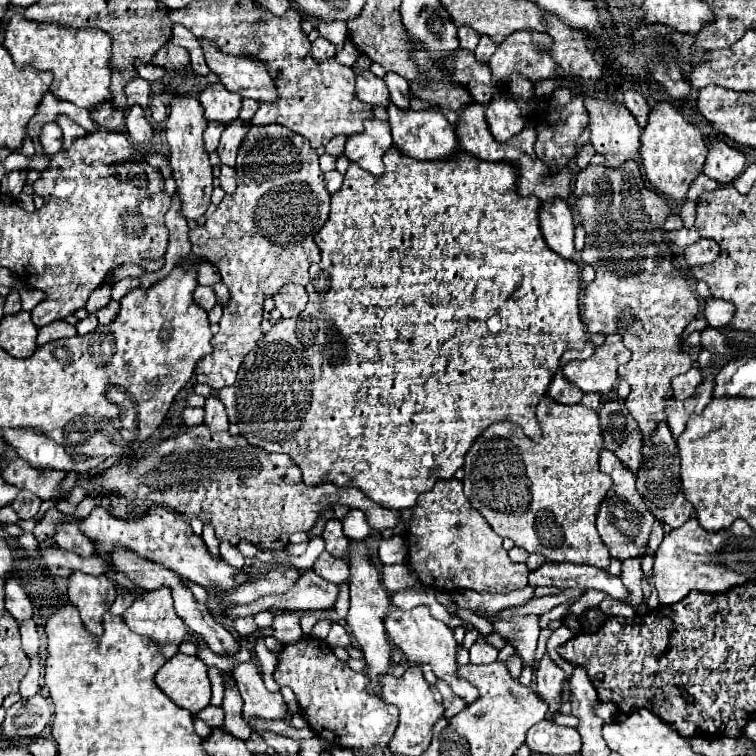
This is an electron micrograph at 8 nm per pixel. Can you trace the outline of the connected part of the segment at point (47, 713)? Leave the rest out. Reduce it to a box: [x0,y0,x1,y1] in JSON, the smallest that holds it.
[2,694,52,738]

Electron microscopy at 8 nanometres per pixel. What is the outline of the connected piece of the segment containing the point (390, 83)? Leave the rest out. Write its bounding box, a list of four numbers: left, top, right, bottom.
[382,72,410,108]

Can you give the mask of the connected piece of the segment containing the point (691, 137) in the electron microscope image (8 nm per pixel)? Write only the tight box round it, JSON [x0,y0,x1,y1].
[640,102,708,202]

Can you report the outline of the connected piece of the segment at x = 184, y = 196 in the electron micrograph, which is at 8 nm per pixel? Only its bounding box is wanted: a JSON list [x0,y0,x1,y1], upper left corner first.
[166,96,214,220]

